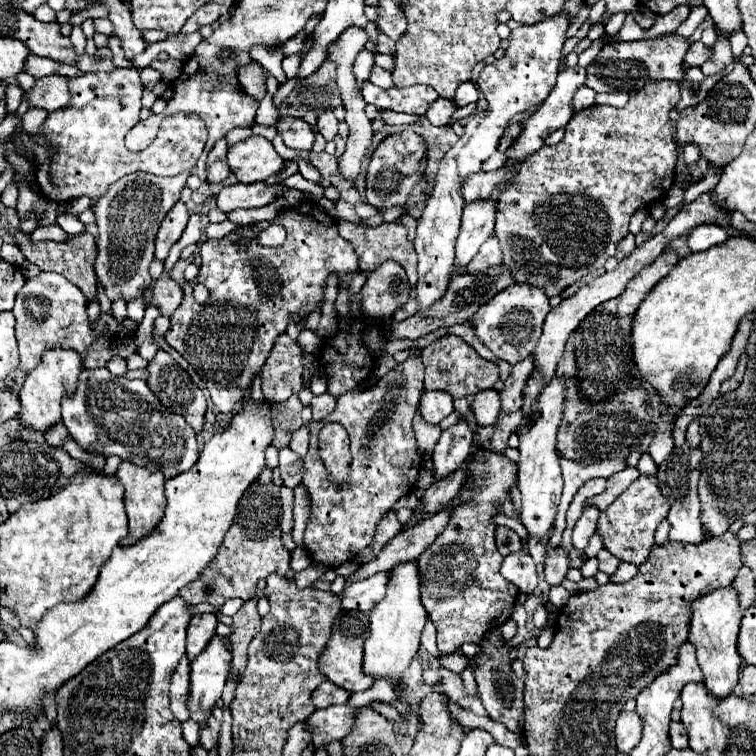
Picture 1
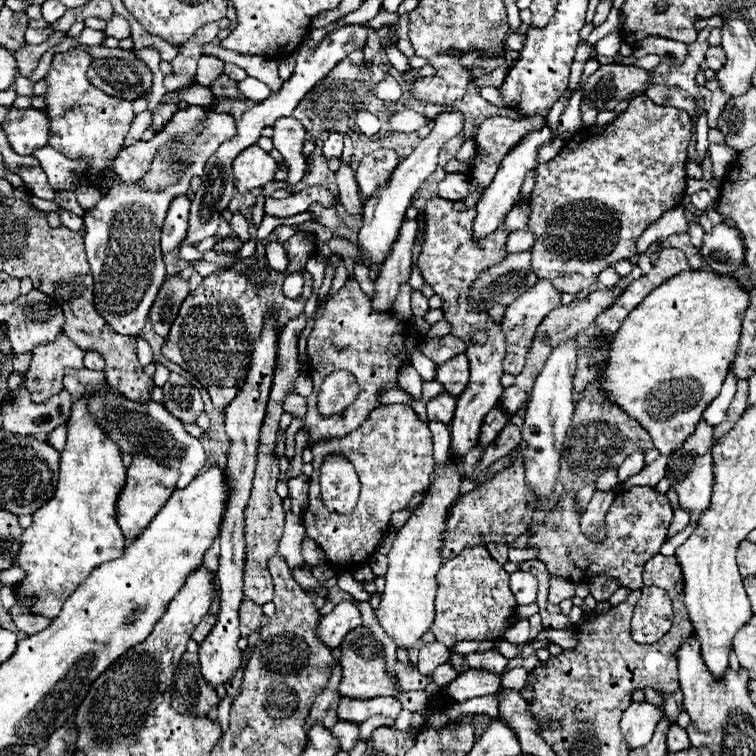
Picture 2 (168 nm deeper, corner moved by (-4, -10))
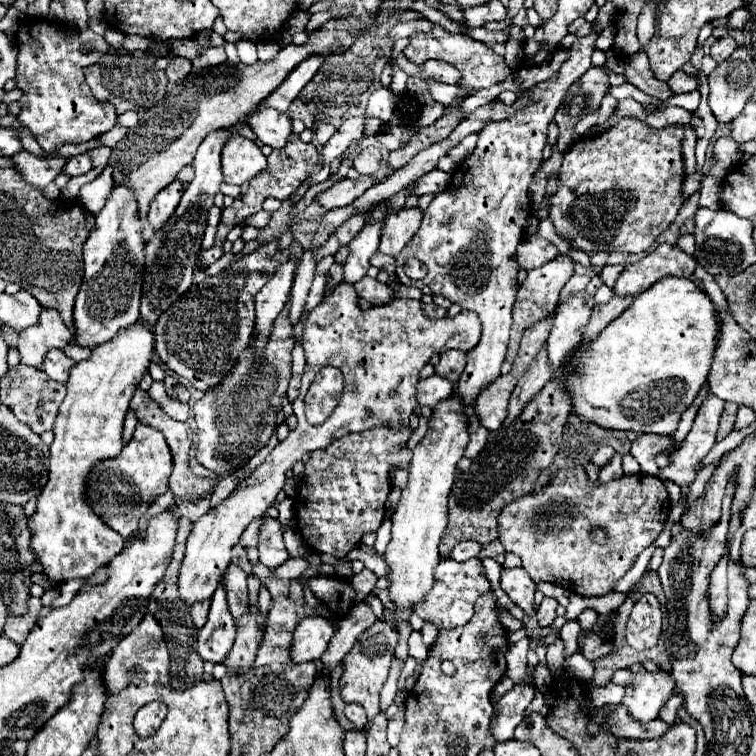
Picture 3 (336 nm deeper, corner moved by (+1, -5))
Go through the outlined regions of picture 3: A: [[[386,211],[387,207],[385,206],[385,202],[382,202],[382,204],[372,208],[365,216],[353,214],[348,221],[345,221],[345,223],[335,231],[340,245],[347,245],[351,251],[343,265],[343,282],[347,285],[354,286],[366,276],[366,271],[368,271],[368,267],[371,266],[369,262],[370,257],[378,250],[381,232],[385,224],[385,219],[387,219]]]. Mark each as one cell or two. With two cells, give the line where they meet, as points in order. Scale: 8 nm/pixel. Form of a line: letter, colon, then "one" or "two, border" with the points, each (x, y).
A: two, border (365, 216), (359, 233), (347, 245)

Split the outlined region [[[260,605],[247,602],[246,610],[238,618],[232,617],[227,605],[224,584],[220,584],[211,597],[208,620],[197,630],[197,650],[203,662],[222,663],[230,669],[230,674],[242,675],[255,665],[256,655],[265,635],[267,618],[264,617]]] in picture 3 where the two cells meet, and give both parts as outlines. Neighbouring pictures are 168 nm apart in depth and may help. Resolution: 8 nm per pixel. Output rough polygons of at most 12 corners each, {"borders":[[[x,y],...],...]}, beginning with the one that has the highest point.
{"borders":[[[224,584],[197,630],[203,662],[220,663],[236,637]],[[247,602],[234,618],[236,637],[221,662],[230,674],[255,665],[267,618]]]}

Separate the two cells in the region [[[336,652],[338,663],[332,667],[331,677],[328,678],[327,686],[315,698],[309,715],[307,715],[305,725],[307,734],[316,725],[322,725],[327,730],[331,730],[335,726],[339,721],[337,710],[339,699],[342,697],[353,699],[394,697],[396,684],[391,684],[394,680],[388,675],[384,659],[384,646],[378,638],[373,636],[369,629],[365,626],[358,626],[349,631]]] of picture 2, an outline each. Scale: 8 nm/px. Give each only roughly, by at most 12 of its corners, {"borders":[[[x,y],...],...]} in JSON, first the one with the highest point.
{"borders":[[[365,626],[336,652],[341,697],[394,697],[384,646]],[[332,667],[327,686],[311,705],[306,733],[322,725],[331,730],[337,717],[342,670]]]}

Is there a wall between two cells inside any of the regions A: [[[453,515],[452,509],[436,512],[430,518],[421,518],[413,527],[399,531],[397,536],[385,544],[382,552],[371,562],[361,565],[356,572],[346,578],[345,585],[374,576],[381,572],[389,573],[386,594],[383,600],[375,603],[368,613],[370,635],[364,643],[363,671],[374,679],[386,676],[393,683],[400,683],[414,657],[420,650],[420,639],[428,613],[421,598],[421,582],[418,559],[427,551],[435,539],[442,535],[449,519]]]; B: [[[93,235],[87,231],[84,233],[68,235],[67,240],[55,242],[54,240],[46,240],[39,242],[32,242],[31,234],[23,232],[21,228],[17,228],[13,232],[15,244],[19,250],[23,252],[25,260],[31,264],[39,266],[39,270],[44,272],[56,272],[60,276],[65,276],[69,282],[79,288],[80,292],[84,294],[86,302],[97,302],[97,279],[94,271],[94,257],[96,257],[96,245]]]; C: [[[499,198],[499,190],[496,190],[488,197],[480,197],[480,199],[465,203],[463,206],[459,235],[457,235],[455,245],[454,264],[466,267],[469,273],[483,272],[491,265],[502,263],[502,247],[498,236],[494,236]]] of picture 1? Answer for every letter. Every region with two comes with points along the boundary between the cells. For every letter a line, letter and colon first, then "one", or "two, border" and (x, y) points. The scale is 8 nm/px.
A: two, border (417, 559), (399, 560), (387, 571)
B: one
C: two, border (493, 235), (480, 246), (466, 267)

